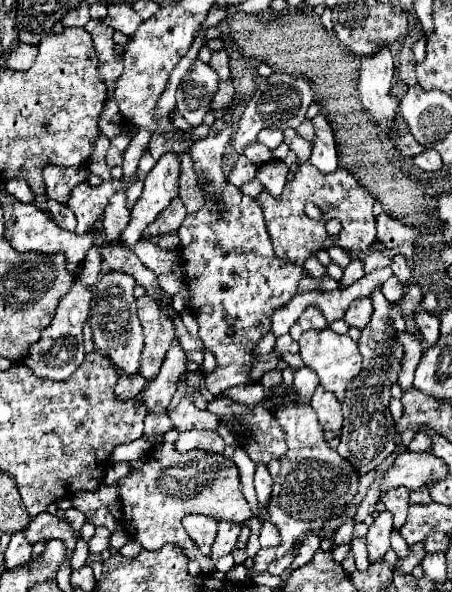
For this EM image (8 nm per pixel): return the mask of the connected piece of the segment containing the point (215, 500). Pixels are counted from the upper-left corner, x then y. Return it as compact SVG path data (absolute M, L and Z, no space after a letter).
M156 444L148 454L140 470L134 470L118 480L120 502L124 508L124 524L128 534L138 540L146 550L158 550L162 544L178 544L184 556L197 561L204 573L216 571L215 563L204 556L182 526L186 514L214 516L216 520L250 520L254 510L248 506L242 488L240 474L232 460L216 452L190 450L178 452L174 444Z

